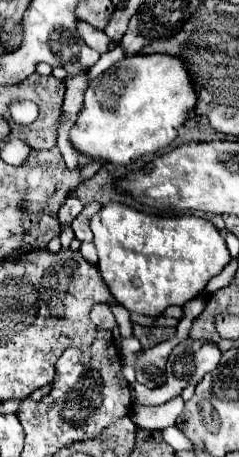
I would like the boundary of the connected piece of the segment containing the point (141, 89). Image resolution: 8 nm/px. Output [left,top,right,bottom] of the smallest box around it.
[71,53,197,165]

